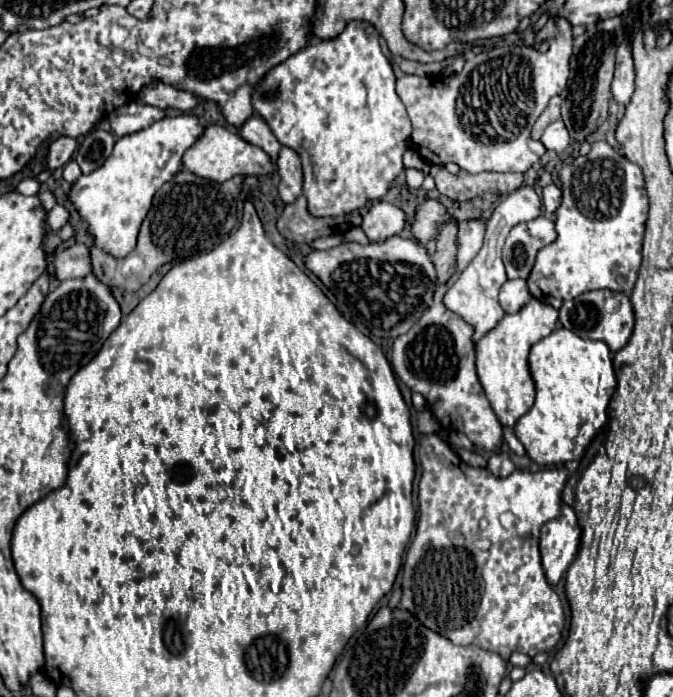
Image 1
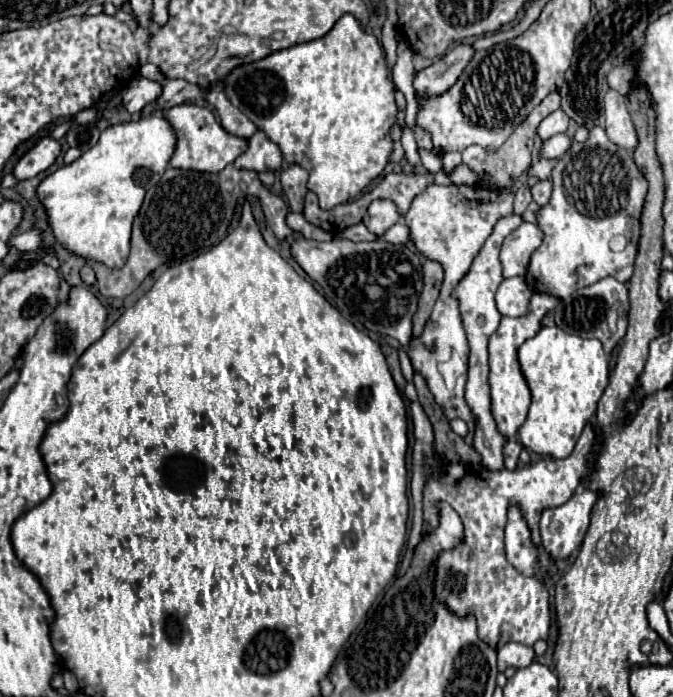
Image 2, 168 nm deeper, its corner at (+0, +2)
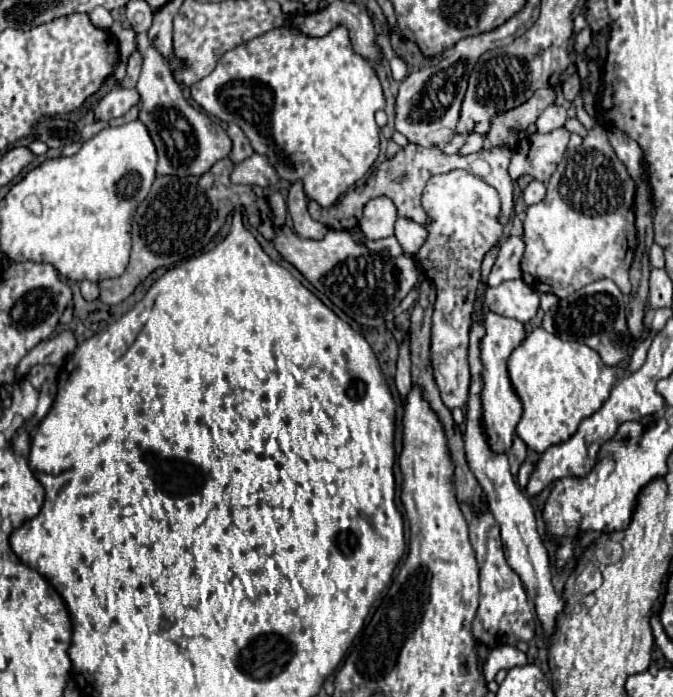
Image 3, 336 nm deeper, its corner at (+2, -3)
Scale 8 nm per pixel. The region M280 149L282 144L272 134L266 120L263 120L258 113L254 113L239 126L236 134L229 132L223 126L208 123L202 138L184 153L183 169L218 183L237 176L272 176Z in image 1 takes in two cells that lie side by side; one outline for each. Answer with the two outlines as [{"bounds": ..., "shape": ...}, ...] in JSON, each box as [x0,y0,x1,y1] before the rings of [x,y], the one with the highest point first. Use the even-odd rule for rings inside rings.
[{"bounds":[237,113,282,162],"shape":[[[258,113],[252,114],[250,118],[244,121],[244,124],[239,126],[237,133],[245,142],[262,148],[262,151],[266,152],[267,156],[270,156],[272,162],[277,160],[282,144],[272,134],[266,120],[263,120],[262,116],[259,116]]]},{"bounds":[182,123,275,183],"shape":[[[211,123],[207,124],[202,138],[184,153],[182,163],[183,169],[218,183],[237,176],[272,176],[275,172],[275,162],[272,162],[262,148],[245,142],[238,133],[233,134],[227,128]]]}]

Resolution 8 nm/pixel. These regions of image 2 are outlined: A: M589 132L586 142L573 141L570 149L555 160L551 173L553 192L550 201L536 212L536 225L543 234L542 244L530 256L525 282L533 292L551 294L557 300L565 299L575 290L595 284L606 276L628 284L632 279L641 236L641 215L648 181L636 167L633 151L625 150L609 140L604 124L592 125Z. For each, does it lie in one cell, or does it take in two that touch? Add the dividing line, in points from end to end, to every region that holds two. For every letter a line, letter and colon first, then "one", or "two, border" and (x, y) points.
A: one

